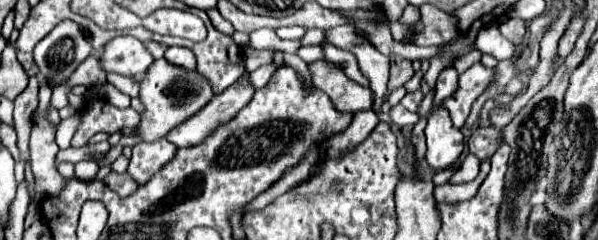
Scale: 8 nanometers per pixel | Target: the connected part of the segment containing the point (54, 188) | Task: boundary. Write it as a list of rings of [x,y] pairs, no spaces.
[[[40,82],[38,110],[34,113],[34,128],[30,134],[30,160],[32,174],[36,180],[36,200],[42,200],[50,194],[58,194],[64,186],[66,178],[58,174],[54,168],[54,156],[58,152],[54,140],[54,128],[46,120],[46,108],[52,96],[52,86],[48,82]]]

